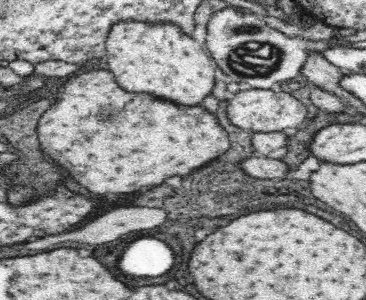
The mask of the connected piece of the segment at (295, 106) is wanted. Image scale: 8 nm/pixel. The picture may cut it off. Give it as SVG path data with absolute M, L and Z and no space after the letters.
M241 87L236 94L229 96L227 115L232 124L254 133L292 132L306 123L307 108L296 97L284 90L275 92L274 88L266 90Z

